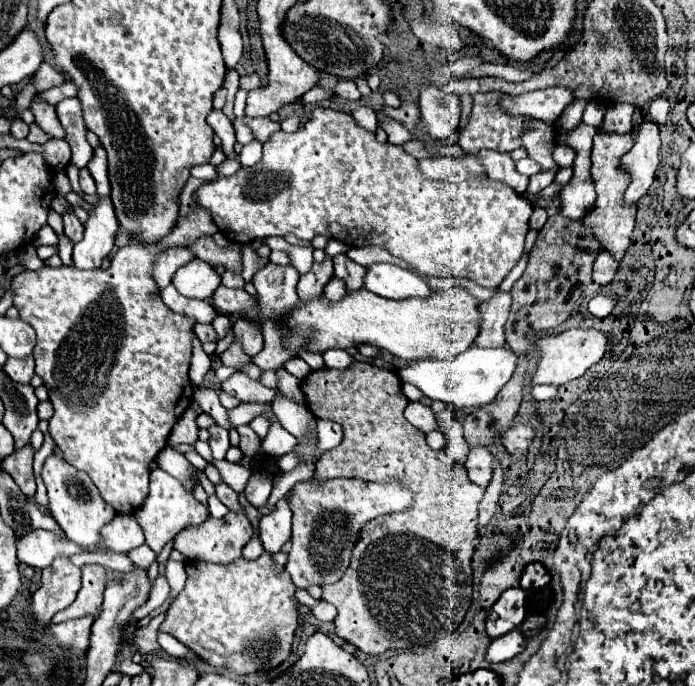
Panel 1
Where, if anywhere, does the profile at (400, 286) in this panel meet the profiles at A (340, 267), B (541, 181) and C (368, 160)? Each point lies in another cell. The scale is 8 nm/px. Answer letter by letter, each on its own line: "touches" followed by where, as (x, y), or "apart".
A: touches (364, 276)
B: apart
C: touches (414, 271)

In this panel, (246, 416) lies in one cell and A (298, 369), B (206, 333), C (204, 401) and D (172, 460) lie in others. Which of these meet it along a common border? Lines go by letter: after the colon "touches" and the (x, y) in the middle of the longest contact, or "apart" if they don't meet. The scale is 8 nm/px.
A: apart
B: apart
C: touches (228, 419)
D: apart

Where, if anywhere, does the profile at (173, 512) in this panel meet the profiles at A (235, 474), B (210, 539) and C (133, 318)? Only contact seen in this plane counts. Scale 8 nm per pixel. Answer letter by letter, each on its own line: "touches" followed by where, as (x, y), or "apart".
A: apart
B: touches (191, 526)
C: touches (147, 493)

